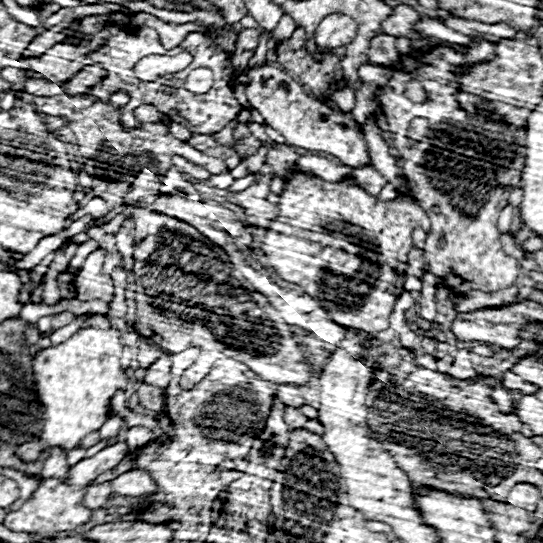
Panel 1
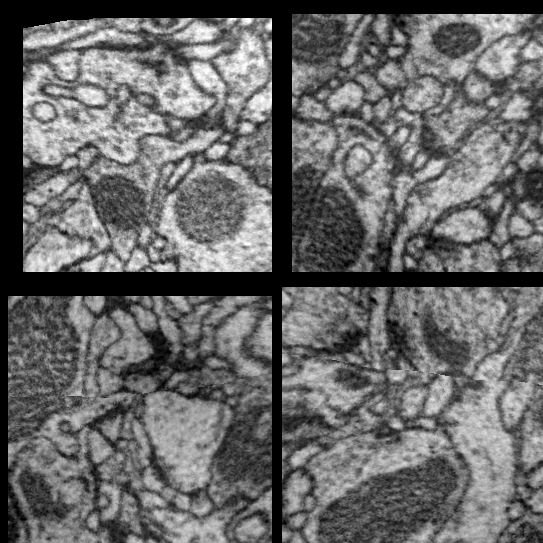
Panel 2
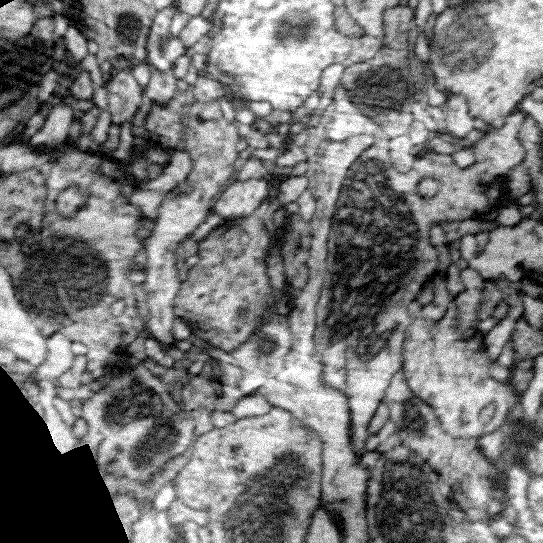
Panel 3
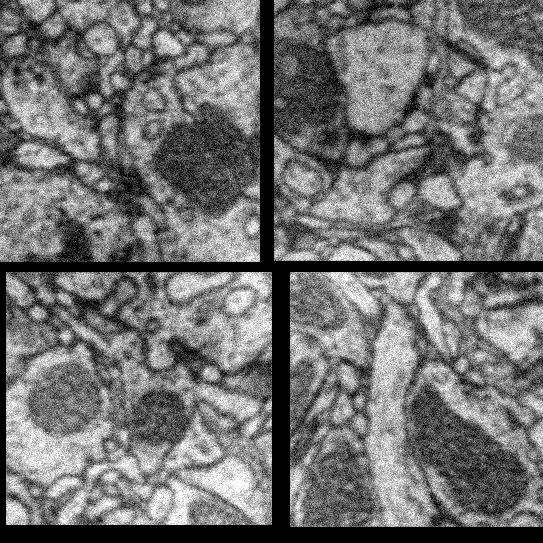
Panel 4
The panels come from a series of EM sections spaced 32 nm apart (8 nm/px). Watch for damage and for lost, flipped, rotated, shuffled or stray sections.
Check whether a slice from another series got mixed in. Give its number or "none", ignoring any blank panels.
none

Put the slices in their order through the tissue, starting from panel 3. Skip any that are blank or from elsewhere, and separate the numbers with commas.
3, 2, 4, 1

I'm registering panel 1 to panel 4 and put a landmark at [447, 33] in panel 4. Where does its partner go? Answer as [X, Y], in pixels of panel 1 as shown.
[136, 327]

